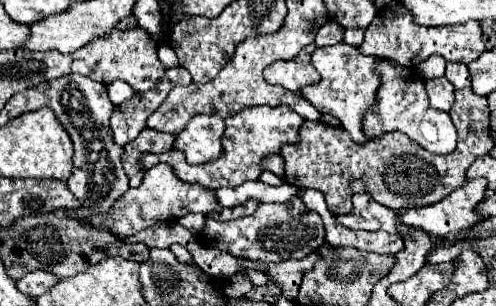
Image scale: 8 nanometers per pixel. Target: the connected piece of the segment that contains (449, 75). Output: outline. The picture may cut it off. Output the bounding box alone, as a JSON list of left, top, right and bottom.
[445,62,471,88]

